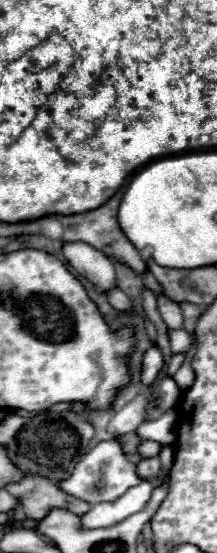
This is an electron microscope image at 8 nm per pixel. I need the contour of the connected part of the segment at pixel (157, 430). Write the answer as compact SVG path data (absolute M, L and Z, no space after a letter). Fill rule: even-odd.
M170 409L166 413L162 413L158 419L154 421L144 421L138 429L136 435L140 435L140 439L154 439L160 441L162 445L174 445L176 443L176 433L172 431L176 413Z

